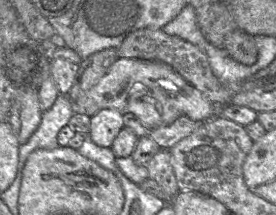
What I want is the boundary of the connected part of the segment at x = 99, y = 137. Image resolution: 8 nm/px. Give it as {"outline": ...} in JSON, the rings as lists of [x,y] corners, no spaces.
{"outline":[[[104,109],[91,117],[88,137],[100,147],[112,146],[124,126],[125,116],[116,110]]]}

